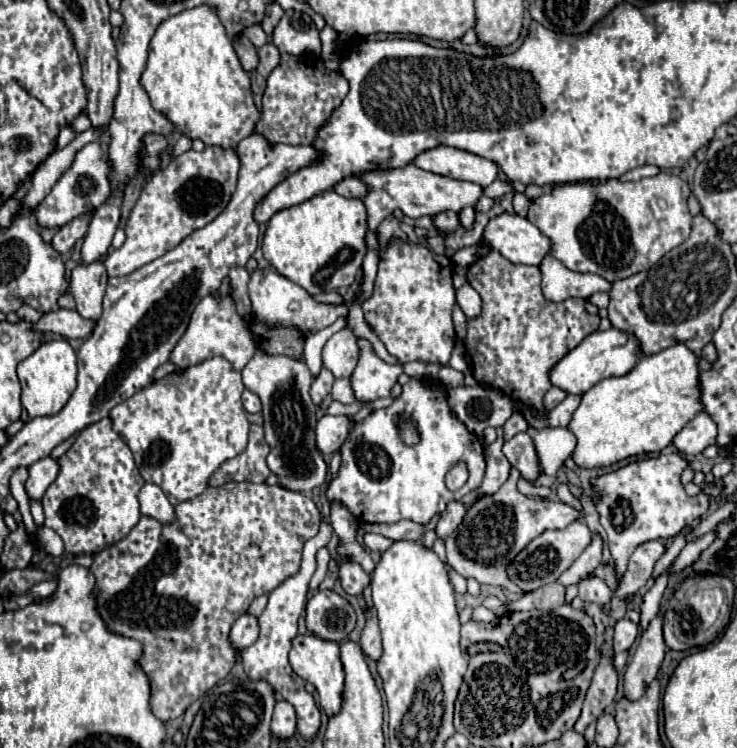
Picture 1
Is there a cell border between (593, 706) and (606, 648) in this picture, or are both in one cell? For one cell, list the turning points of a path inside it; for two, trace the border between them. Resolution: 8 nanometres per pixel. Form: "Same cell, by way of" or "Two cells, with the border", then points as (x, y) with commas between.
Same cell, by way of (594, 703)

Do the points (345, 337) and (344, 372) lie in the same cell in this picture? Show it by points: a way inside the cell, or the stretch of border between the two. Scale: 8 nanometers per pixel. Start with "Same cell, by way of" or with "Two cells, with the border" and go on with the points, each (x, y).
Same cell, by way of (339, 355)

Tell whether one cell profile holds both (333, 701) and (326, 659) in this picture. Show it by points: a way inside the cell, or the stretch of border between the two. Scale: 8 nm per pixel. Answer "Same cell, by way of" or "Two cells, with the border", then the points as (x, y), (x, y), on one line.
Same cell, by way of (332, 680)

